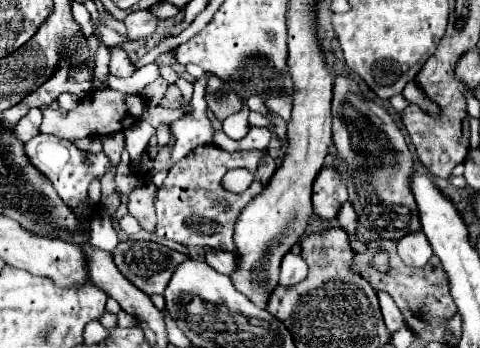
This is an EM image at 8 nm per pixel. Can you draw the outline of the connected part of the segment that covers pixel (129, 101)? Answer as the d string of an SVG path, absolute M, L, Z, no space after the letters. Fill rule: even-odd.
M111 87L93 91L85 95L79 105L67 113L61 113L61 109L55 107L43 107L43 123L39 127L41 133L53 133L63 139L77 139L77 137L89 137L89 135L105 135L105 133L117 133L121 129L127 129L141 121L143 111L147 109L141 95L129 95L115 91Z

